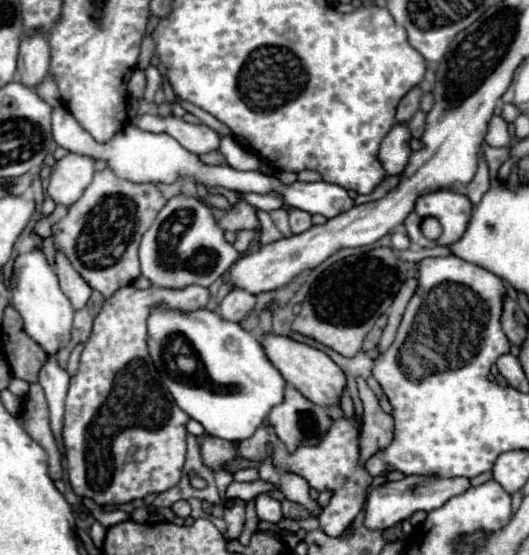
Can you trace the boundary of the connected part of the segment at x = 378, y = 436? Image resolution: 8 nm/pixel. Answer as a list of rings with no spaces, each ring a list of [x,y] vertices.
[[[358,379],[360,399],[364,403],[364,427],[360,433],[360,457],[358,465],[366,463],[374,453],[388,447],[394,439],[394,417],[380,409],[378,397],[366,385],[364,379]]]

